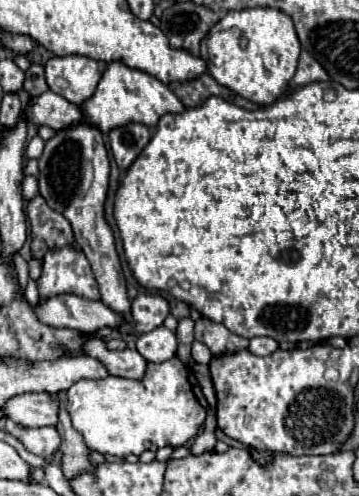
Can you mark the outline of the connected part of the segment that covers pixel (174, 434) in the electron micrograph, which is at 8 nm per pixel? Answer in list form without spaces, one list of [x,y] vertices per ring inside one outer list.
[[[174,356],[160,364],[150,362],[144,380],[116,376],[78,380],[66,392],[66,410],[90,450],[110,456],[140,456],[144,450],[156,452],[162,446],[188,444],[202,428],[208,404],[192,368]]]

